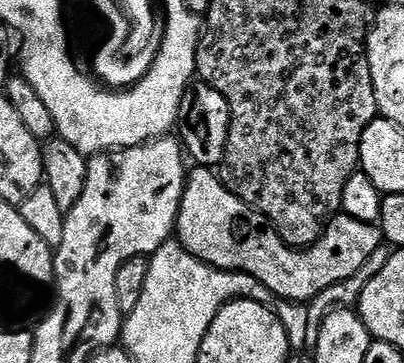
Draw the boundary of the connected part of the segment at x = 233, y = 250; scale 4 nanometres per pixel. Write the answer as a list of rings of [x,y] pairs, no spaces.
[[[209,166],[194,167],[186,175],[183,198],[177,215],[175,240],[204,264],[209,264],[212,268],[222,268],[225,272],[247,274],[263,282],[263,286],[267,286],[279,298],[294,302],[311,301],[323,290],[335,286],[335,282],[343,282],[351,278],[351,274],[355,274],[363,266],[363,262],[367,262],[367,258],[375,254],[375,250],[383,247],[381,229],[377,224],[359,222],[359,218],[337,214],[326,223],[317,241],[309,247],[300,250],[291,248],[281,241],[279,234],[260,212],[247,207],[239,197],[231,194],[231,190],[223,186],[220,175]]]

